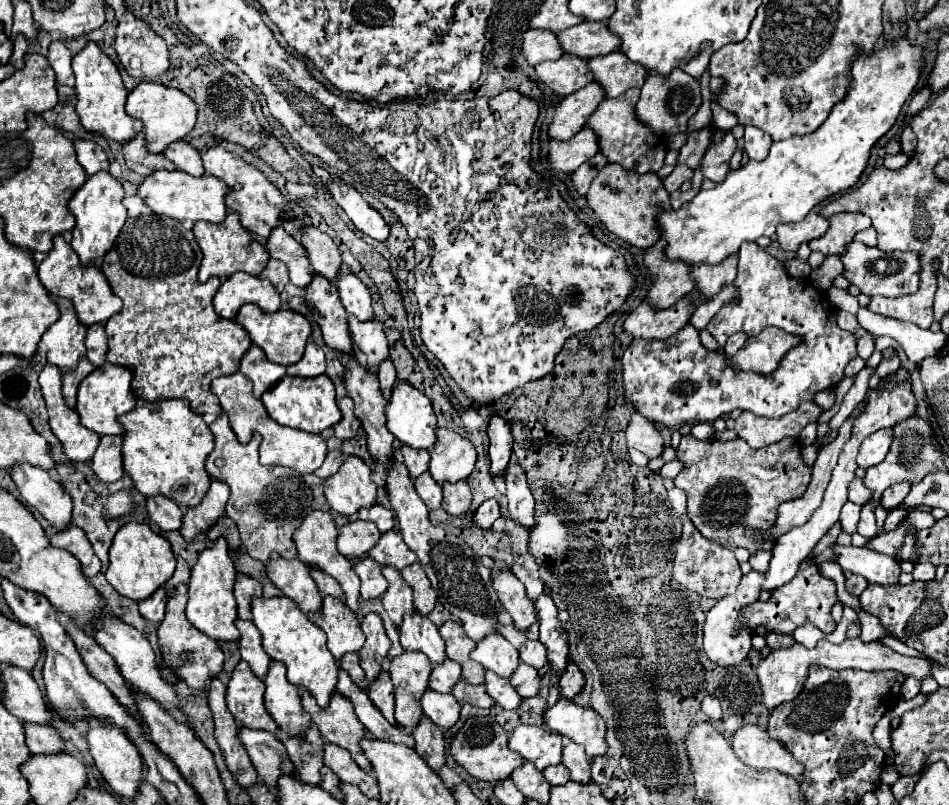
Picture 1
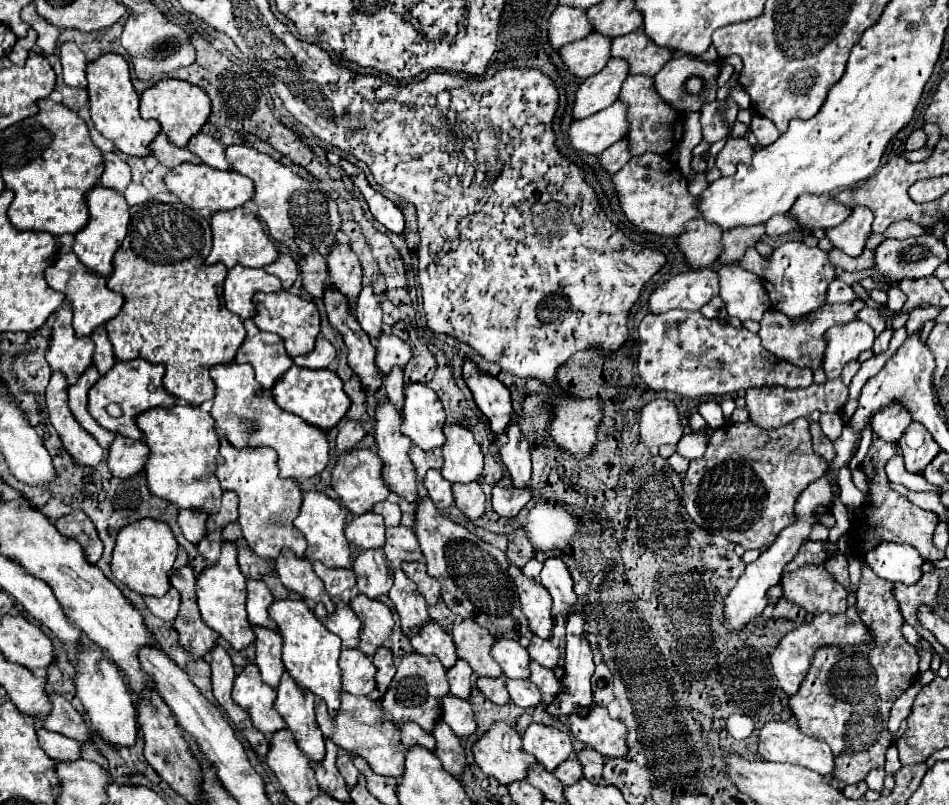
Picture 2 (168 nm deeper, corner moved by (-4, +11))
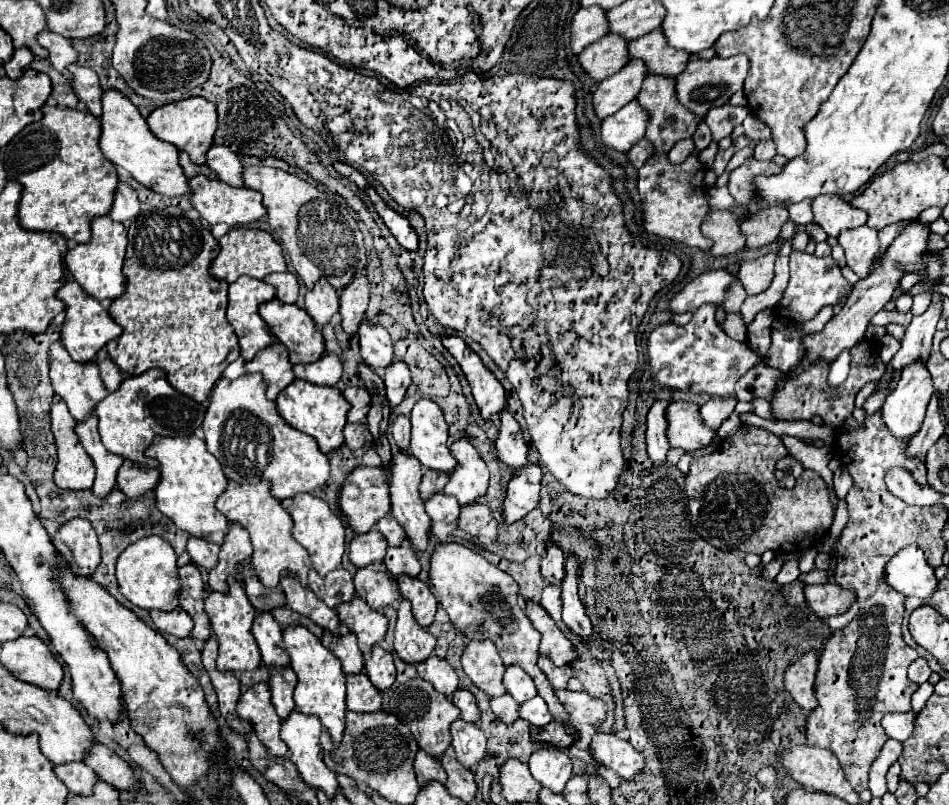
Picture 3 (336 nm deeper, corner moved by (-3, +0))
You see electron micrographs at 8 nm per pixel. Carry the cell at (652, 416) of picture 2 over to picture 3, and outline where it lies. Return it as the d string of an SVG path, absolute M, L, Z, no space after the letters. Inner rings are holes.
M672 402L666 410L666 422L666 438L670 448L682 448L686 452L710 444L712 436L716 434L702 424L698 406L688 402Z

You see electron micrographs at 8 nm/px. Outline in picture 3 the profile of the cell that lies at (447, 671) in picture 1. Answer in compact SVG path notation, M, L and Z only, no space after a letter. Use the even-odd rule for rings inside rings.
M458 688L452 694L452 702L454 702L454 706L460 708L460 718L462 720L466 720L466 722L478 722L478 706L476 706L476 700L474 700L470 690Z

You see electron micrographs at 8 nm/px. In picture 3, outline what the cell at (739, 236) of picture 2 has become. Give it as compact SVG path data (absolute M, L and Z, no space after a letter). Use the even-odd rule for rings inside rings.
M766 208L766 212L758 212L754 220L746 220L746 224L740 226L742 234L746 236L744 248L756 250L760 246L774 242L786 220L788 220L786 208Z

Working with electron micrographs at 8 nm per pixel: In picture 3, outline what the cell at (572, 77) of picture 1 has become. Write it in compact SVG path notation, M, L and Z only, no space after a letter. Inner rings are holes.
M606 34L598 42L586 46L578 54L578 62L594 82L602 82L628 62L626 40L620 40L620 36L614 34Z

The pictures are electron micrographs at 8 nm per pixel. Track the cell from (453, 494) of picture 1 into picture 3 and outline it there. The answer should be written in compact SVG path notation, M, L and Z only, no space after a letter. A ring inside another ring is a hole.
M484 502L460 506L458 528L476 538L484 536L496 540L496 520L492 518L492 512L488 512L488 506Z

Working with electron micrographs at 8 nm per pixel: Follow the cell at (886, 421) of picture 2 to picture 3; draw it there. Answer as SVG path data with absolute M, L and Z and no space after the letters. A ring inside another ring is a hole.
M910 364L910 368L900 374L900 380L880 410L894 438L910 438L918 432L932 394L930 372L924 364Z

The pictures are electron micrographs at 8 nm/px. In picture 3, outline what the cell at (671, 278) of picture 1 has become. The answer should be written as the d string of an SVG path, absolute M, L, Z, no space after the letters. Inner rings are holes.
M742 208L710 210L710 216L704 220L700 230L714 242L708 250L708 256L728 256L744 248L740 224L734 220L734 212L742 212Z

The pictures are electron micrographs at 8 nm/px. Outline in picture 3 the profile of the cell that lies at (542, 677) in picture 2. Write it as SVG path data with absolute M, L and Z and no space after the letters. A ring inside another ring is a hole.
M554 690L562 706L570 716L570 724L576 728L580 724L598 726L606 716L606 706L602 700L590 698L586 692L570 692L570 690Z

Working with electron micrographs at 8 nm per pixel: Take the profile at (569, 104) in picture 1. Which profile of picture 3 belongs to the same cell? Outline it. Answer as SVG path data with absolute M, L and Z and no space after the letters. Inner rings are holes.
M630 60L622 70L602 80L592 96L592 106L596 116L602 120L618 112L626 102L632 102L640 92L644 78L646 78L646 66L642 66L640 60Z

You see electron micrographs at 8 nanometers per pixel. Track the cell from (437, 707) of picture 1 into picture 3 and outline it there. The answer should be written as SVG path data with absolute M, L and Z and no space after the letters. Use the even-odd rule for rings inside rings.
M462 718L454 720L450 726L452 746L456 750L458 760L466 768L474 768L478 760L486 754L486 736L478 724L464 722Z

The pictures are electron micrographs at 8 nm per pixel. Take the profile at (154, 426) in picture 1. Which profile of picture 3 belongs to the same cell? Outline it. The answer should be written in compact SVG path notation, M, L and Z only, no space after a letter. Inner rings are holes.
M156 436L148 446L146 456L160 462L160 482L156 486L156 506L178 528L192 534L188 538L188 554L194 564L210 570L218 560L218 550L228 532L228 520L216 510L216 498L226 488L226 476L214 454L208 452L206 442L192 436Z

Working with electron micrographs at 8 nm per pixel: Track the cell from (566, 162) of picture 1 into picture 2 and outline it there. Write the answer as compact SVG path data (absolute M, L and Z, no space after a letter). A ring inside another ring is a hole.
M615 101L611 107L575 121L569 131L573 147L591 155L601 155L609 145L623 139L627 133L627 103L623 101Z

